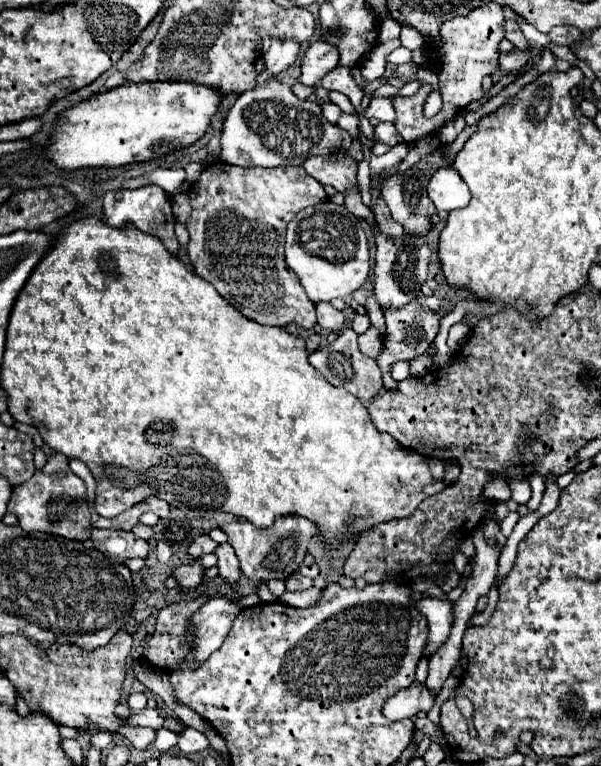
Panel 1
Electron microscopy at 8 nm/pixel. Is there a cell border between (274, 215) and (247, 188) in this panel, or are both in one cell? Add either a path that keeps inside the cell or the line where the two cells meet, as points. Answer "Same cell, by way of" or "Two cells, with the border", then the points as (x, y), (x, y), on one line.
Same cell, by way of (266, 194)

